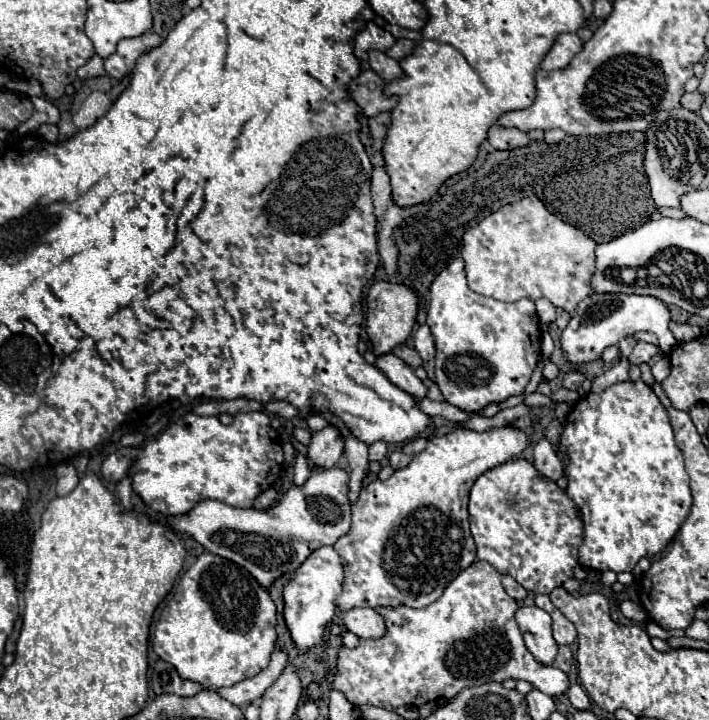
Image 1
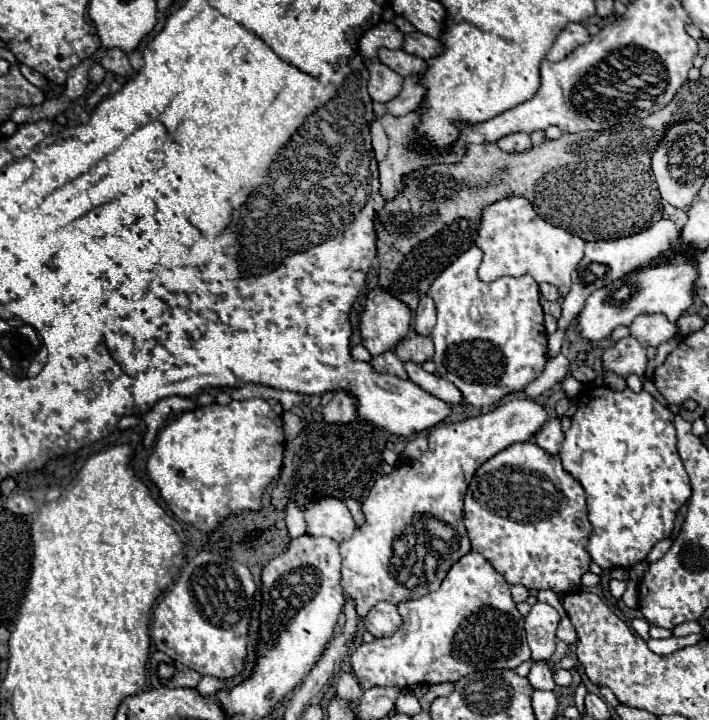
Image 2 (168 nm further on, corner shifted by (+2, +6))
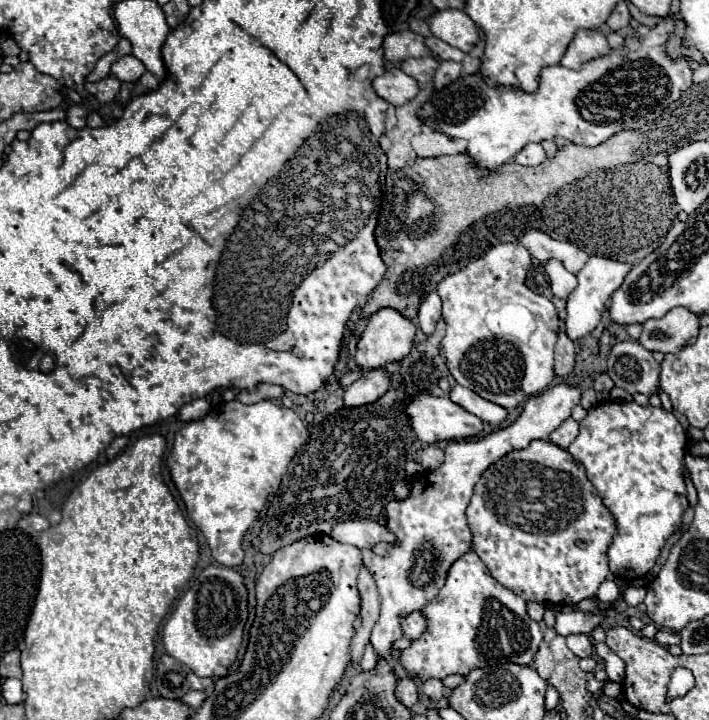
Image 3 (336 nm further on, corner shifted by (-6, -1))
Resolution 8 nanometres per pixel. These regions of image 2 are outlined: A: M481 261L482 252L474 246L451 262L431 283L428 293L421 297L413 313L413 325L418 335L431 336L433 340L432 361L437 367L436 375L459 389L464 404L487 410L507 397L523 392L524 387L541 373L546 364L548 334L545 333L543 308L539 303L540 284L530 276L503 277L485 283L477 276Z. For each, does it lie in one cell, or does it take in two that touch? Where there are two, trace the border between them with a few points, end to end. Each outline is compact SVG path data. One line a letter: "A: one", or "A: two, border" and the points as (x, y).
A: two, border (426, 295), (433, 301), (435, 309), (435, 323), (430, 335)

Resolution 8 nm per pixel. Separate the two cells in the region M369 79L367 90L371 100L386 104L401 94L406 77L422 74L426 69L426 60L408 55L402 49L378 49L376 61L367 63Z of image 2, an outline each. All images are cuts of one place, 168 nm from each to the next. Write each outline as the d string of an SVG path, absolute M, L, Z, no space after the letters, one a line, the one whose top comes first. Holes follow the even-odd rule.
M379 48L377 59L404 78L422 74L427 69L426 60L408 55L402 49Z
M376 61L367 63L369 79L367 90L371 100L377 103L386 104L403 90L404 77L389 69L387 65Z

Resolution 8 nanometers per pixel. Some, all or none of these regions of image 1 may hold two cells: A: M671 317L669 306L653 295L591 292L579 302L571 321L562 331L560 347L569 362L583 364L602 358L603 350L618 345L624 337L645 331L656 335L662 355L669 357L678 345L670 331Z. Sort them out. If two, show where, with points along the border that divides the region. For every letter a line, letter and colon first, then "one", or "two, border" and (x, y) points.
A: one

